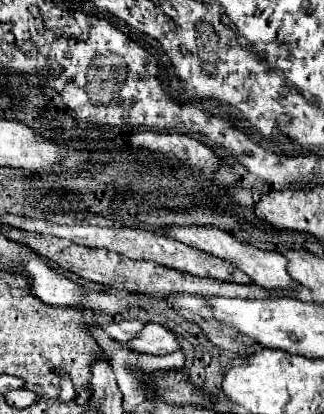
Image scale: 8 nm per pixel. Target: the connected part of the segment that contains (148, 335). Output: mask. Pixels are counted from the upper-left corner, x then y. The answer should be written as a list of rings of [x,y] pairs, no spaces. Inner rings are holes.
[[[151,322],[133,340],[129,340],[125,346],[129,350],[141,352],[141,354],[155,354],[155,356],[171,354],[179,348],[175,334],[171,330],[163,328],[161,324],[151,324]]]

